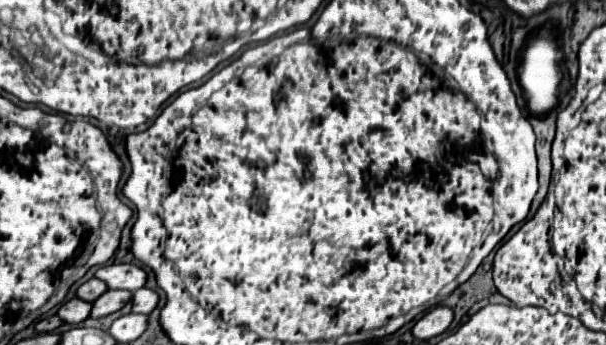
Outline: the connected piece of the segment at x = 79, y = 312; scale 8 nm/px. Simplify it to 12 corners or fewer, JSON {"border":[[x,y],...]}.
{"border":[[71,299],[59,309],[65,323],[81,323],[93,303]]}

